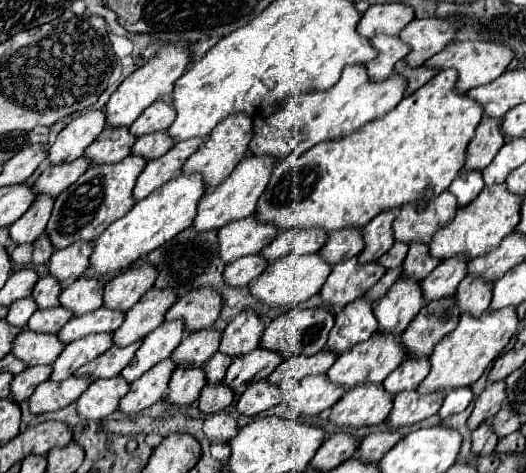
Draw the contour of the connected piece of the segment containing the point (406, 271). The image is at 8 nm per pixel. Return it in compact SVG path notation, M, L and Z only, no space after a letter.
M413 243L409 245L409 253L403 261L403 279L415 279L415 281L423 281L433 267L437 267L439 261L429 257L429 247L423 243Z

